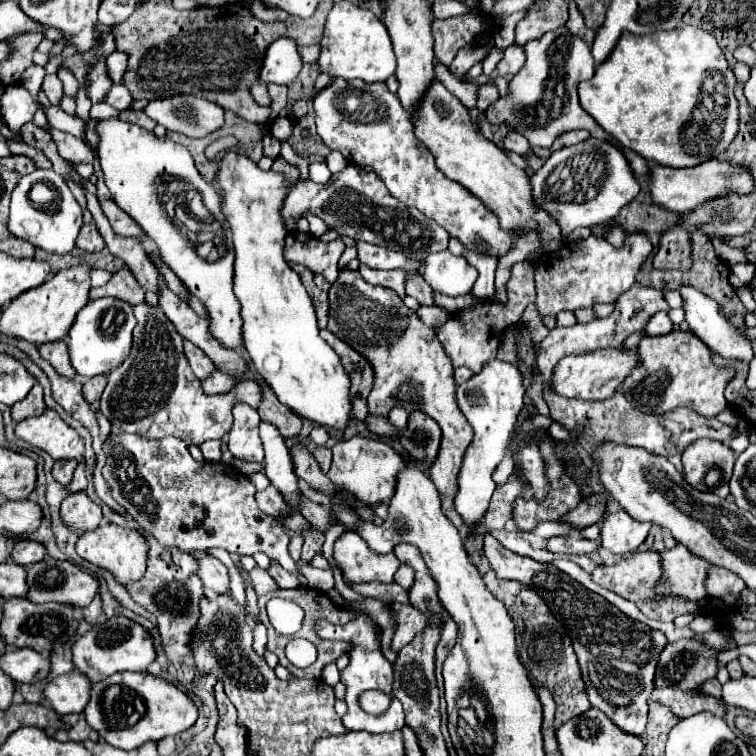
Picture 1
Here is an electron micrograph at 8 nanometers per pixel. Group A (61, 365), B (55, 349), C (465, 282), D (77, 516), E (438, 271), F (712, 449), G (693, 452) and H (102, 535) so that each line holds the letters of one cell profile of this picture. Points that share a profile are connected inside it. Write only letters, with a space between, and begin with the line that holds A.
A B
C E
D
F G
H

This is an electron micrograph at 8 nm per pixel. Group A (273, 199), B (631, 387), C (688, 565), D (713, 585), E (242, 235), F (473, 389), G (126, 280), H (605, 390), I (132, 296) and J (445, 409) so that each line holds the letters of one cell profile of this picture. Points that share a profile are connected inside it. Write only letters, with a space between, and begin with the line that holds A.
A E
B
C
D
F
G I
H
J

